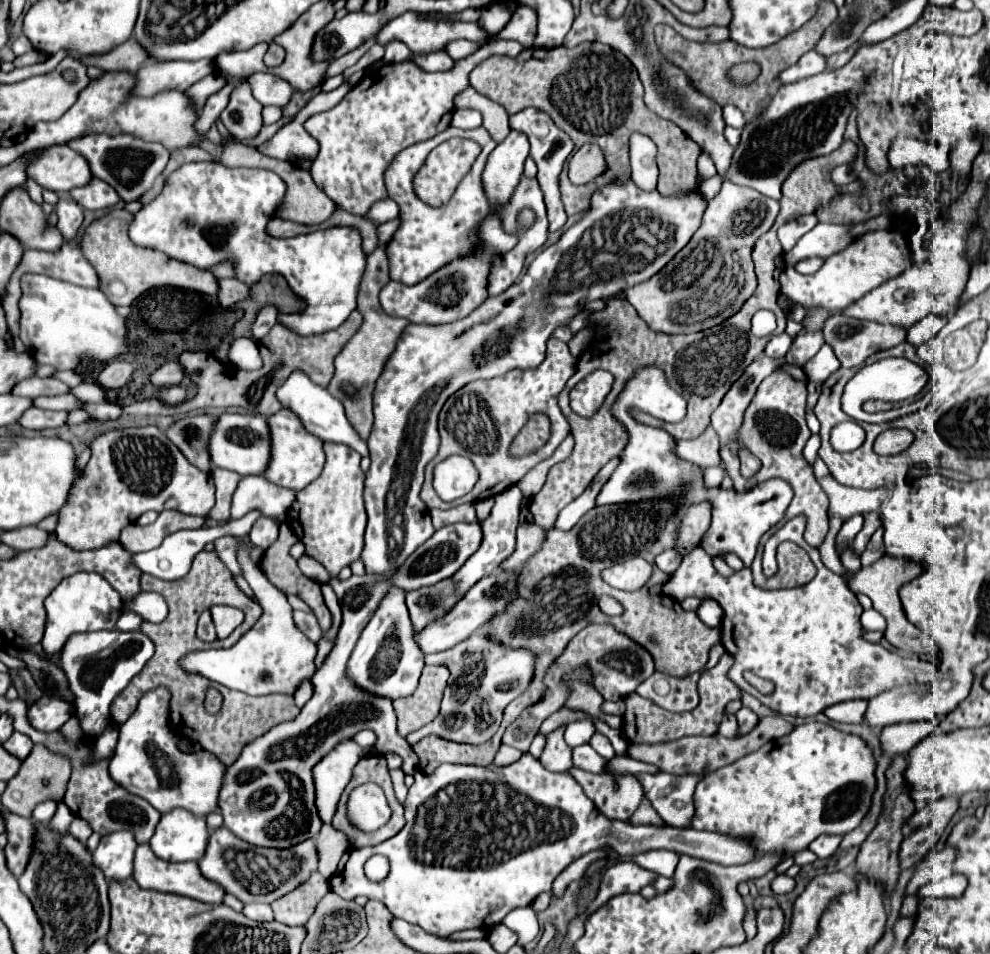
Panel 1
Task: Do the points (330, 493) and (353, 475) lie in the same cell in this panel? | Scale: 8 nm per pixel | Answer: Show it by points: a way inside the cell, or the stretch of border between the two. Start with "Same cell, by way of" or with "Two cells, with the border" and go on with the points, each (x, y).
Same cell, by way of (340, 484)

